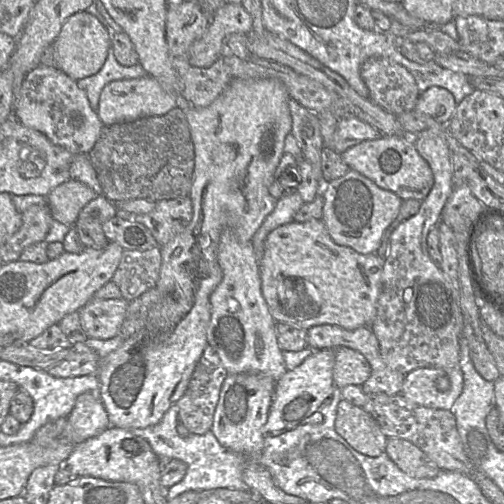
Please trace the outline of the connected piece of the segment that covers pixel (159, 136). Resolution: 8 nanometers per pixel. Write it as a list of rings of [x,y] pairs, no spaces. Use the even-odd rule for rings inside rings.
[[[179,107],[161,116],[104,125],[88,157],[102,186],[103,195],[112,203],[131,199],[152,201],[188,196],[193,183],[195,165],[194,145],[185,111]]]

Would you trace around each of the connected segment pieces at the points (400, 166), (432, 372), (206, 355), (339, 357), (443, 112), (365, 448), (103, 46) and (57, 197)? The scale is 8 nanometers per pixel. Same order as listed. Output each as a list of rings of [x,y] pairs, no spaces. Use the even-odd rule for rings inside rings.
[[[405,132],[404,136],[384,136],[366,140],[348,148],[341,155],[349,169],[355,170],[373,181],[378,187],[391,191],[402,200],[422,201],[434,184],[429,164],[420,156],[416,147],[417,135]]]
[[[459,367],[417,368],[405,375],[400,393],[409,401],[433,409],[450,410],[463,388],[463,374]],[[447,376],[451,386],[448,391],[436,389],[435,380]]]
[[[207,345],[193,371],[184,395],[176,402],[179,421],[190,434],[203,435],[211,430],[214,412],[220,397],[222,384],[228,372],[215,350]]]
[[[337,347],[334,349],[334,385],[343,388],[347,385],[361,386],[370,377],[371,368],[366,358],[358,351]]]
[[[430,87],[418,96],[415,110],[430,116],[441,124],[447,124],[456,110],[454,96],[442,87]]]
[[[342,399],[338,403],[336,432],[357,452],[378,457],[385,451],[387,437],[377,421],[363,408]]]
[[[77,12],[64,22],[52,47],[57,68],[77,81],[96,74],[104,65],[110,48],[109,31],[96,16]]]
[[[70,179],[55,187],[46,202],[53,220],[73,226],[82,208],[96,197],[98,194],[89,186]]]

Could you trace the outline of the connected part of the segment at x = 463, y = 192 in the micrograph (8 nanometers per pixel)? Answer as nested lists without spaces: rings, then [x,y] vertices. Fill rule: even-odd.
[[[455,184],[442,209],[441,221],[453,231],[468,230],[484,207],[467,185]]]

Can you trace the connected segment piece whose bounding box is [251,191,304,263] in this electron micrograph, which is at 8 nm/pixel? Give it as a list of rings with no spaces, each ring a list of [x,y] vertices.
[[[297,191],[277,200],[274,209],[265,218],[251,240],[258,263],[263,257],[265,240],[269,233],[279,226],[294,221],[295,214],[303,204],[304,202]]]

